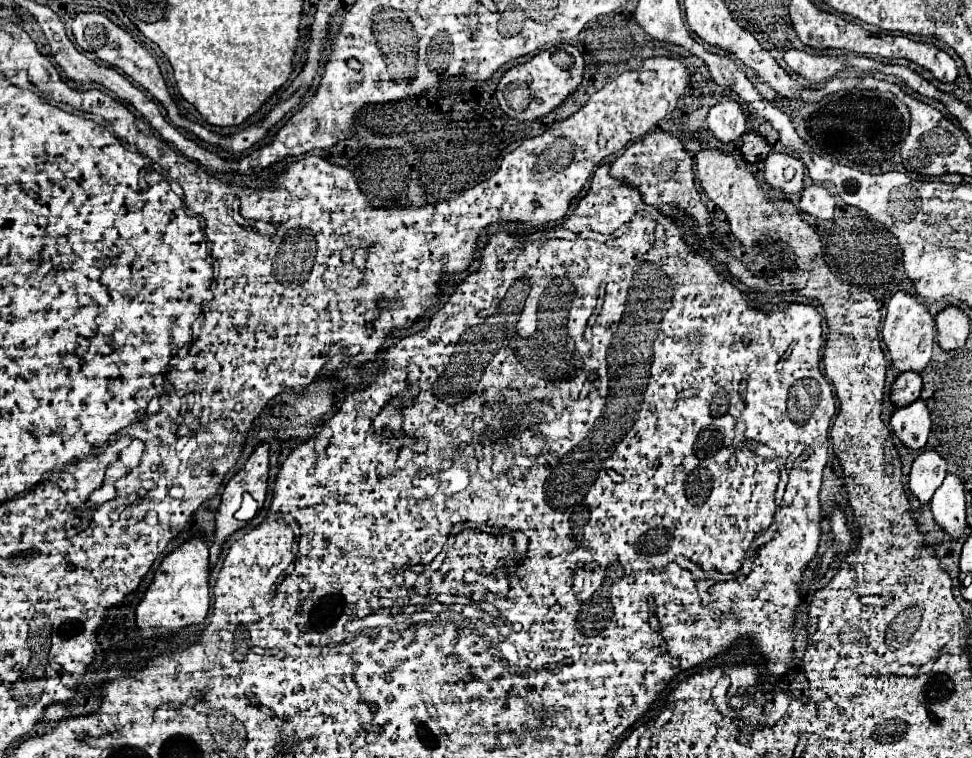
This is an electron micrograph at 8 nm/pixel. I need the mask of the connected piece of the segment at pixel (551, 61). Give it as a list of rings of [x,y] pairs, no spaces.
[[[567,44],[567,52],[563,50],[541,50],[535,58],[525,64],[513,66],[501,78],[495,98],[501,104],[501,110],[515,120],[533,122],[551,114],[557,106],[561,106],[583,82],[585,76],[585,60],[577,46]]]

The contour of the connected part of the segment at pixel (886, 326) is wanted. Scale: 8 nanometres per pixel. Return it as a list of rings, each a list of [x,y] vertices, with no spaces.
[[[897,292],[889,306],[887,306],[887,316],[881,326],[881,338],[885,344],[885,350],[889,352],[891,366],[897,372],[923,372],[931,360],[933,344],[935,344],[935,320],[929,314],[929,310],[911,294]]]

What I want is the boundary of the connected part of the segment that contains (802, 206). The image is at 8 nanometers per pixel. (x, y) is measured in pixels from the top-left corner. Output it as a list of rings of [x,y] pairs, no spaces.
[[[811,184],[803,190],[801,200],[797,204],[797,208],[805,214],[811,214],[813,218],[817,218],[819,222],[831,220],[833,212],[835,212],[835,196],[817,184]]]

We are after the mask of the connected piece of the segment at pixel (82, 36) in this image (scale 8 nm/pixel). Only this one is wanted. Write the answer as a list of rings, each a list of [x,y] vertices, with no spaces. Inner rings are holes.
[[[97,12],[77,14],[75,20],[73,20],[73,36],[75,36],[75,42],[77,42],[77,46],[79,46],[81,50],[85,50],[85,52],[89,50],[89,52],[93,52],[101,62],[107,62],[107,64],[119,68],[119,70],[121,70],[123,74],[127,74],[133,82],[137,82],[143,90],[147,90],[159,104],[163,104],[163,108],[165,108],[167,114],[169,114],[169,120],[171,120],[175,126],[185,128],[187,132],[195,134],[199,140],[203,140],[203,142],[207,142],[207,144],[211,144],[211,146],[225,146],[225,148],[229,148],[229,140],[225,140],[225,138],[221,138],[221,136],[217,136],[217,134],[213,134],[213,132],[209,132],[209,130],[203,128],[201,124],[191,122],[191,120],[187,120],[187,118],[183,118],[183,116],[179,114],[179,110],[177,110],[178,107],[175,106],[175,102],[173,102],[173,98],[171,98],[171,94],[169,94],[169,90],[167,90],[167,86],[165,86],[165,80],[163,80],[163,76],[161,76],[161,70],[159,70],[159,64],[155,62],[155,58],[153,58],[139,42],[135,42],[129,32],[121,30],[119,26],[115,26],[107,16],[97,14]]]

